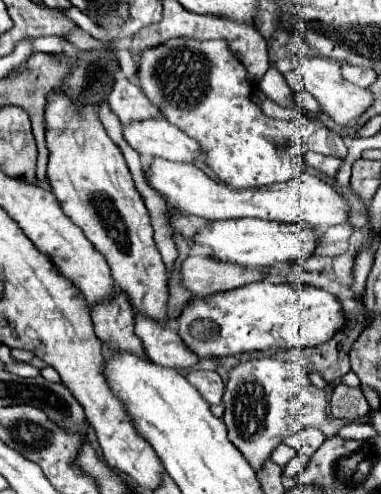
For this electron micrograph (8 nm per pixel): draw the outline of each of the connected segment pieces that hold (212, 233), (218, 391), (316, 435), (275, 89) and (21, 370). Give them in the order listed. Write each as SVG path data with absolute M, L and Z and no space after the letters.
M258 218L210 222L206 228L196 232L192 240L196 244L210 246L214 258L248 268L266 268L278 262L302 262L308 260L318 246L316 236L312 234L312 226L306 222L288 224L288 222L268 222Z
M192 370L188 372L186 380L202 394L202 398L212 406L222 402L224 394L224 382L216 372L204 372L204 370Z
M306 428L296 436L290 436L284 440L284 444L288 444L290 448L294 448L298 454L302 454L306 460L312 458L312 454L318 450L318 446L322 446L322 442L326 440L326 436L316 430L316 428Z
M270 60L270 68L266 72L266 78L264 78L264 94L270 100L274 100L274 102L278 102L282 106L294 106L294 102L292 102L292 90L286 84L284 76L276 70L276 66L274 66L272 60Z
M6 364L6 370L18 376L40 376L40 370L34 368L32 364Z

